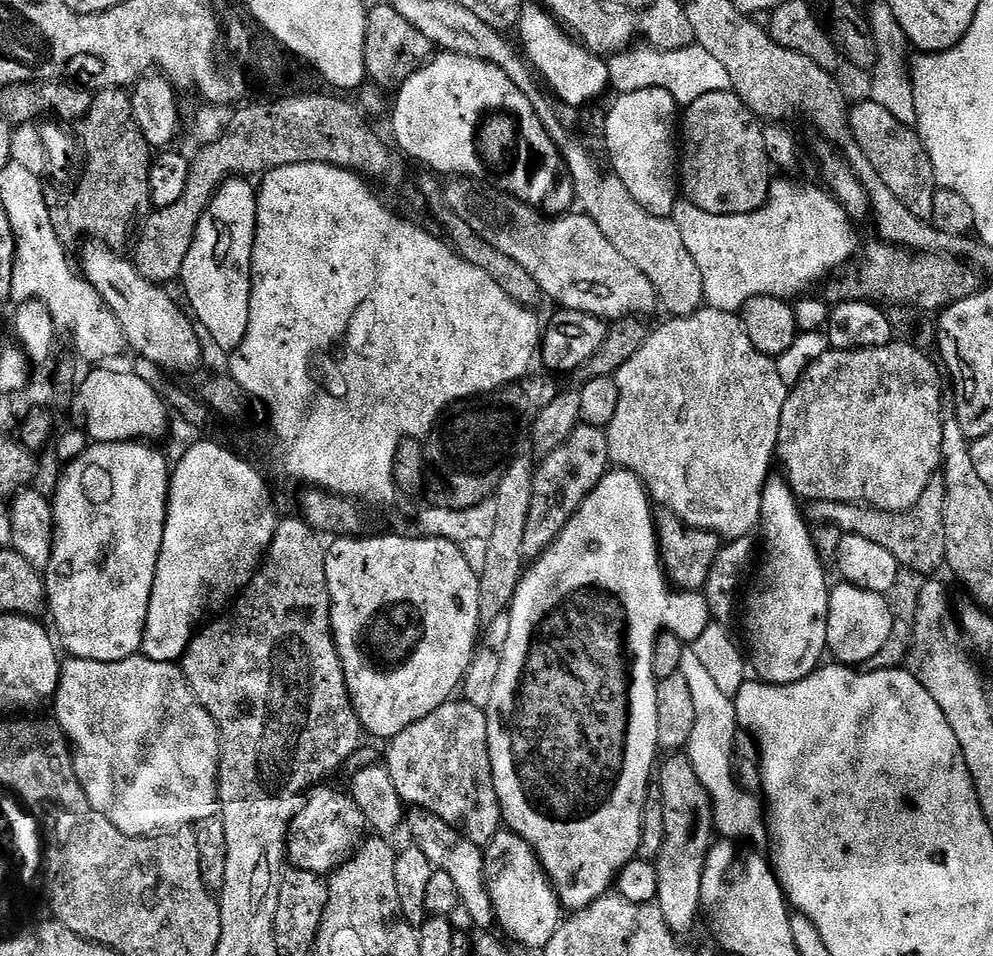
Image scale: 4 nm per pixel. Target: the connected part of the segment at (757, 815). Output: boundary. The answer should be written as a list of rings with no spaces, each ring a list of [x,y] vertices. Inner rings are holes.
[[[686,650],[682,654],[682,666],[679,673],[685,676],[687,685],[690,686],[695,709],[694,730],[690,734],[686,755],[688,761],[692,763],[694,774],[698,776],[698,782],[712,799],[712,822],[715,831],[725,841],[753,840],[754,843],[760,844],[764,840],[765,843],[765,809],[753,793],[745,792],[736,783],[732,770],[732,747],[738,731],[734,700],[718,690],[717,685],[710,678],[709,671],[702,666],[692,650]]]

